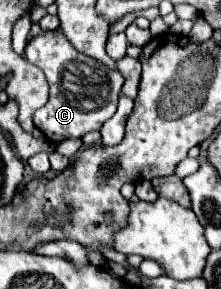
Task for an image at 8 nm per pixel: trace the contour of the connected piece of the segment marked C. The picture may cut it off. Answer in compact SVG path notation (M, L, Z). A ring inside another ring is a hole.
M46 32L34 36L26 44L26 60L38 66L50 84L48 102L36 110L34 124L50 142L62 142L66 138L82 138L90 130L100 130L102 124L116 112L124 76L118 70L80 54L64 34Z

